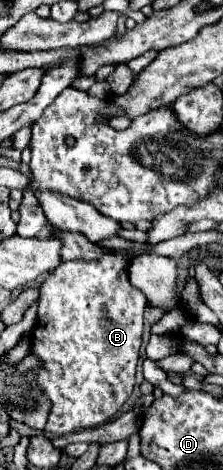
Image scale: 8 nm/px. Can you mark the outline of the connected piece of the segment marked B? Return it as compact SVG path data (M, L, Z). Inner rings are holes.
M118 250L116 254L102 256L96 262L62 262L58 270L52 270L40 286L38 322L32 330L32 354L40 360L40 366L30 372L36 376L36 384L50 400L52 408L44 432L66 436L86 428L96 428L112 420L136 384L136 364L142 344L142 316L146 310L146 298L140 290L134 290L128 282L128 260L140 252Z

